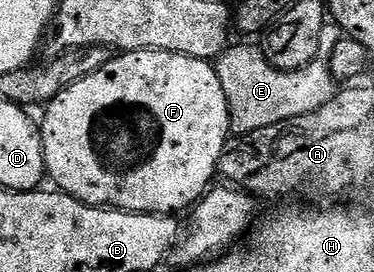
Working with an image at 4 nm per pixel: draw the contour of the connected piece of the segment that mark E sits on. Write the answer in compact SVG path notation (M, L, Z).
M328 23L324 31L320 31L317 57L303 69L277 69L268 63L261 48L253 49L250 43L231 44L216 61L220 87L224 87L230 108L231 130L235 134L251 133L284 119L296 119L296 115L308 115L316 111L316 107L324 107L336 92L336 83L328 71L326 60L328 55L332 55L332 47L336 47L339 36L338 26Z

